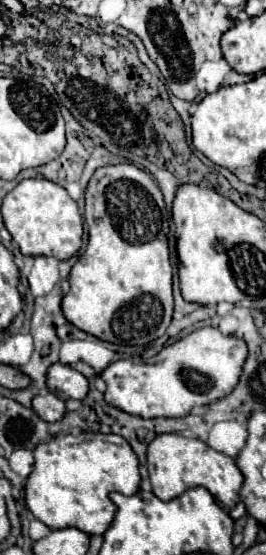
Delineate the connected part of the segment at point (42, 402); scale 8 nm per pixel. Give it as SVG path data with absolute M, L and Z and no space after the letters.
M53 393L33 397L31 409L33 409L43 421L49 421L49 423L59 421L59 419L65 415L65 403L63 403L59 397L55 397Z

